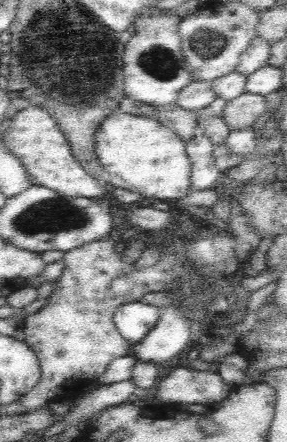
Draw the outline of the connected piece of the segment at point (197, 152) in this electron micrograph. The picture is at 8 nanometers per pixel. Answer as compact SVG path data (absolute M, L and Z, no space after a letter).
M197 134L192 140L186 142L185 149L191 162L191 188L196 190L218 189L222 171L214 161L212 146L212 141L202 134Z

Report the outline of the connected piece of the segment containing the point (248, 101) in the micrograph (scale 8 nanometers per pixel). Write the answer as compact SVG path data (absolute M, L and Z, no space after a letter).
M244 91L226 102L222 118L231 130L254 127L255 122L267 112L266 100L260 94Z

